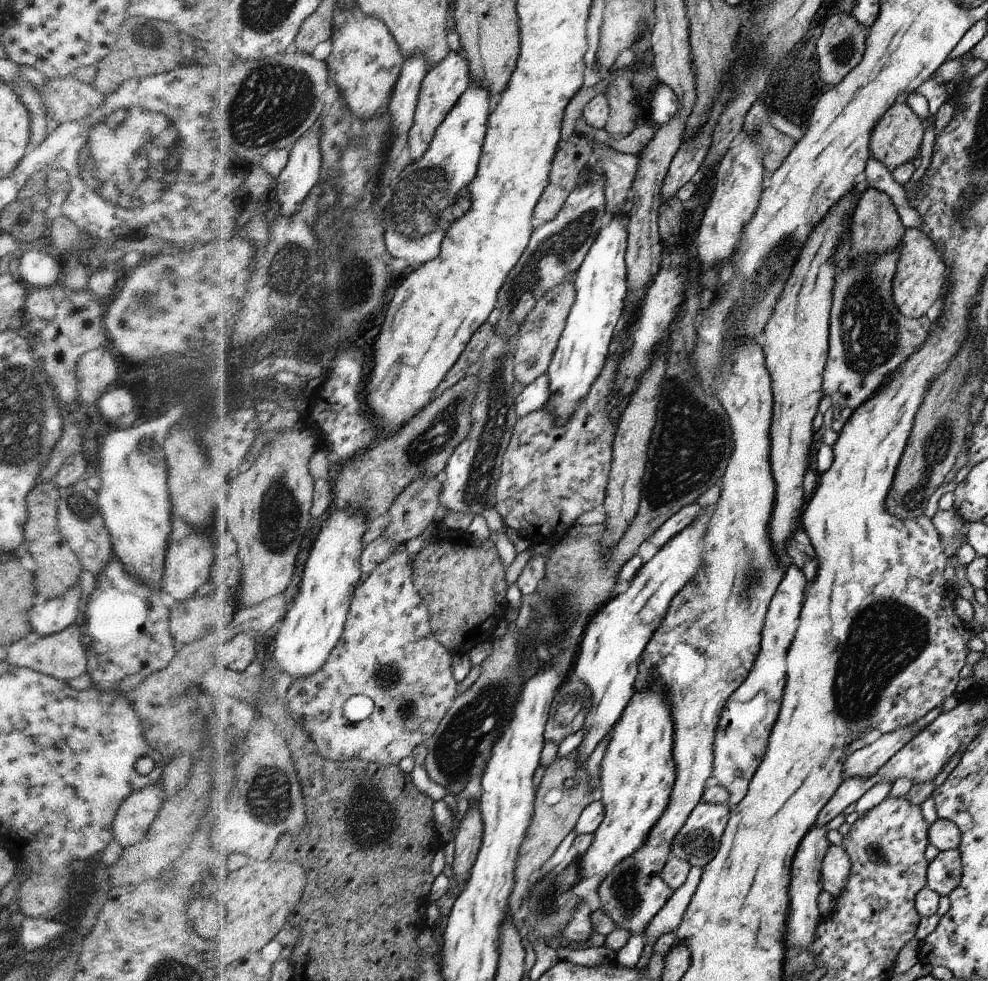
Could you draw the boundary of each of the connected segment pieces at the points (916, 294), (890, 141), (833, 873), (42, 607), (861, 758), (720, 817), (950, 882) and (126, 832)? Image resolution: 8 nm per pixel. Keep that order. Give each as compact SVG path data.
M912 228L905 229L901 240L903 246L896 264L895 278L892 280L892 299L895 299L896 306L899 306L904 315L917 319L923 317L938 298L942 298L947 285L948 267L930 236L926 236L924 232Z
M904 102L894 106L875 126L871 134L871 158L879 160L892 172L898 166L918 158L922 142L922 120Z
M830 844L820 870L824 890L830 892L835 899L842 894L842 888L846 886L850 868L852 868L852 863L848 853L842 847Z
M78 580L66 594L34 605L28 612L33 637L50 636L74 625L78 616L81 592L80 580Z
M940 707L930 710L924 718L912 722L905 728L893 730L890 733L882 733L882 736L870 745L854 750L846 762L844 762L844 781L848 778L862 778L868 780L874 776L895 752L898 752L909 740L912 740L918 732L926 728L940 713Z
M700 802L676 834L671 854L691 866L703 867L710 864L719 852L730 814L728 804Z
M959 849L940 852L928 869L928 888L939 896L949 896L962 880Z
M159 782L132 792L115 814L112 839L123 849L140 842L158 816L163 803L164 791Z

